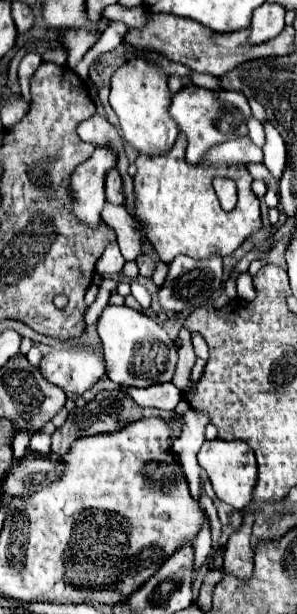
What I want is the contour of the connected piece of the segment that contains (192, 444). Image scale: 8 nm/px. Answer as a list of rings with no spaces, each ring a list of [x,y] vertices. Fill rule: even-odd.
[[[189,409],[183,417],[185,417],[185,425],[183,425],[181,435],[173,443],[173,453],[175,453],[177,461],[183,465],[191,495],[199,501],[199,487],[201,487],[203,471],[197,463],[197,453],[205,441],[205,425],[209,421],[207,421],[207,415],[197,413],[193,409]]]

